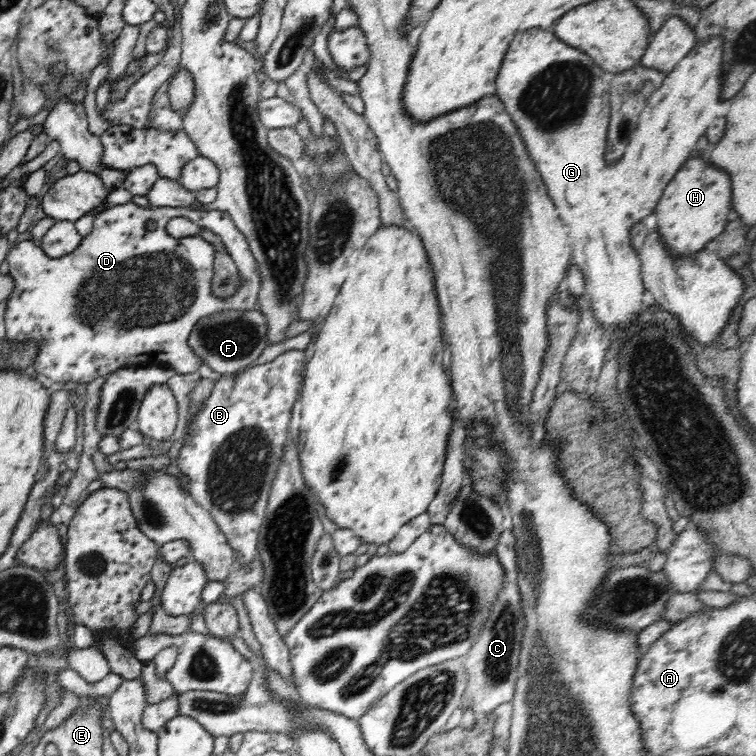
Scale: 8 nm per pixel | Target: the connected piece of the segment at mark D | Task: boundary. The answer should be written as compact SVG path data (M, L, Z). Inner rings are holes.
M128 201L124 204L118 204L112 207L102 209L95 217L92 225L92 230L86 236L80 239L76 250L72 250L70 254L62 256L62 258L50 259L44 254L39 243L31 241L23 241L14 246L11 252L7 254L9 264L9 272L13 280L13 289L9 294L5 311L4 311L4 326L5 337L9 344L28 344L28 342L35 342L37 346L37 353L32 361L33 377L38 377L46 384L53 382L60 382L60 384L86 384L92 382L95 378L105 376L105 374L114 372L122 367L132 367L144 365L146 363L164 362L168 367L178 374L188 374L194 372L198 365L202 364L201 360L189 349L187 345L187 338L193 326L197 324L202 317L208 317L209 314L218 311L226 311L230 309L238 309L239 311L257 310L257 294L258 289L261 288L259 276L257 275L256 265L254 262L254 255L250 253L246 239L241 232L236 230L230 215L219 210L212 210L209 212L191 210L186 207L144 207L133 201ZM176 216L183 216L188 218L198 226L200 230L210 230L212 234L217 234L218 238L222 240L225 250L229 253L237 268L237 276L239 276L239 285L229 297L218 297L212 290L212 278L214 276L213 258L214 246L209 242L204 241L200 233L190 235L182 238L174 238L166 231L166 224L169 220ZM152 218L156 220L156 230L154 232L146 232L144 230L144 222Z

